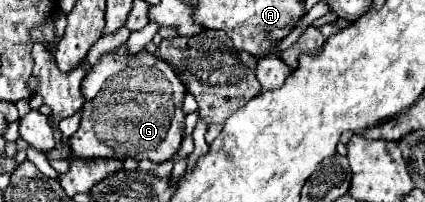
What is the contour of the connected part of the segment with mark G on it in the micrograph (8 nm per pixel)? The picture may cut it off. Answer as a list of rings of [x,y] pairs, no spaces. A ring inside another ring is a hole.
[[[120,46],[112,56],[102,60],[130,60],[130,68],[124,64],[100,62],[90,70],[106,70],[106,82],[100,80],[98,90],[86,90],[86,102],[82,106],[82,122],[74,136],[68,138],[74,158],[98,160],[98,158],[134,158],[152,160],[162,164],[176,158],[182,146],[184,134],[184,84],[176,78],[176,72],[156,54],[144,56],[128,54],[126,46]]]

